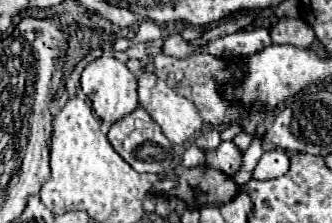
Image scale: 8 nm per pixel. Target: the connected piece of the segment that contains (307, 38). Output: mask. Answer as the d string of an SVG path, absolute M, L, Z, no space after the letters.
M281 17L277 25L271 29L271 39L277 45L295 45L295 47L309 47L315 41L315 33L311 25L301 19Z

